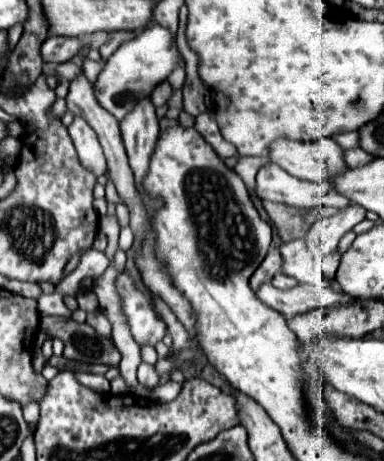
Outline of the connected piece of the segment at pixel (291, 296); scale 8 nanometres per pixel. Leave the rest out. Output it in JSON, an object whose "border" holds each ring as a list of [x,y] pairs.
{"border":[[[265,284],[265,286],[259,286],[255,294],[265,306],[277,310],[287,320],[291,320],[297,314],[305,314],[313,308],[325,308],[325,306],[343,304],[351,300],[349,296],[341,296],[329,288],[319,290],[311,284],[297,284],[295,288],[289,288],[289,290],[279,290],[271,284]]]}

